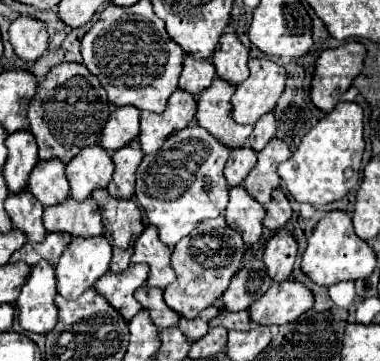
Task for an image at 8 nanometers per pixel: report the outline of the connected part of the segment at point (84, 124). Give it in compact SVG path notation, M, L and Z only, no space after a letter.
M61 63L53 67L37 87L37 93L29 103L27 117L31 121L29 129L39 145L39 159L59 159L69 163L81 149L97 145L99 133L109 117L107 91L85 65Z

